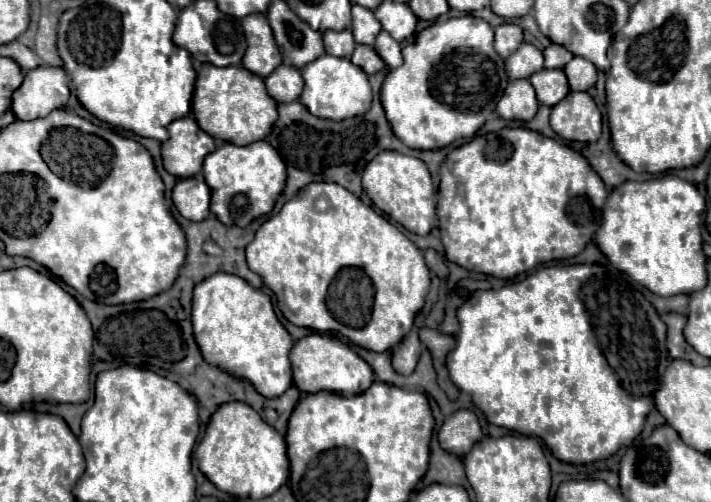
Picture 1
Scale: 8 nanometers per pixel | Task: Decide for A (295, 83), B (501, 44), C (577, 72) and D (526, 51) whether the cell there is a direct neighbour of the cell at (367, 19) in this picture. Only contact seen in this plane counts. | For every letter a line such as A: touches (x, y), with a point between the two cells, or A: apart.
A: apart
B: apart
C: apart
D: apart

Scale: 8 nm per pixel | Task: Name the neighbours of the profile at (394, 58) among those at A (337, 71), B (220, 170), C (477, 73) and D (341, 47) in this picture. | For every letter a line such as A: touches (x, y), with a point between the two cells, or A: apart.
A: apart
B: apart
C: touches (402, 59)
D: apart

